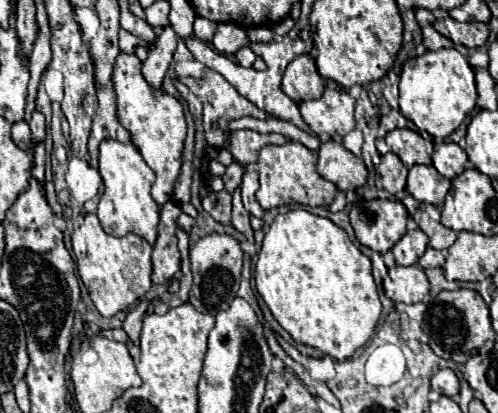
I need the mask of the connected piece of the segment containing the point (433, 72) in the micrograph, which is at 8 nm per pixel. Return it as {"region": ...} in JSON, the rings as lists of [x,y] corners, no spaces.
{"region":[[[441,48],[435,52],[425,52],[409,62],[405,62],[399,80],[399,108],[401,114],[411,120],[419,130],[429,132],[433,138],[451,136],[465,116],[475,108],[477,88],[475,72],[467,58],[455,48]]]}

